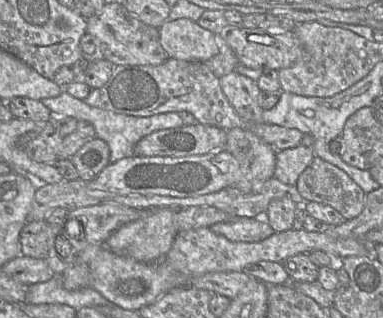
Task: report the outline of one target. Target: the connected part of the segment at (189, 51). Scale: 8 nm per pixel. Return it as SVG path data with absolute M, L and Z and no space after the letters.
M187 18L165 21L159 37L170 58L207 62L219 51L219 37Z

